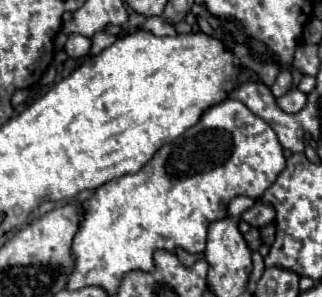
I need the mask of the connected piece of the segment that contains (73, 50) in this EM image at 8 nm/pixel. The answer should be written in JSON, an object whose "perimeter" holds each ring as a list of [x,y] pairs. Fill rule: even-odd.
{"perimeter":[[[77,33],[69,35],[69,39],[65,43],[65,51],[71,59],[79,59],[79,57],[87,55],[89,47],[91,47],[91,39],[85,35],[77,35]]]}

